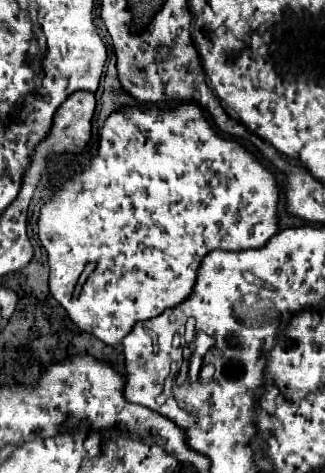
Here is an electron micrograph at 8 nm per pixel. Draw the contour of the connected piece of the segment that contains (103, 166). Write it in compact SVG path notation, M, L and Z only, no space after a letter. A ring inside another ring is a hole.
M182 104L174 110L140 110L140 108L126 108L122 112L114 112L108 116L98 144L98 154L92 158L86 172L76 174L72 180L68 180L60 190L54 194L54 198L42 206L40 220L38 220L38 238L48 254L50 264L50 294L58 300L58 304L68 312L72 322L80 326L84 332L94 334L106 344L120 344L120 340L132 330L132 326L140 320L154 318L162 314L166 308L172 308L180 304L190 292L196 282L196 270L202 262L202 258L210 250L246 250L246 248L260 248L264 246L272 234L278 232L278 220L276 220L276 206L278 206L278 186L274 176L240 144L220 138L216 130L212 130L212 124L204 118L202 108L196 104ZM88 262L96 262L94 272L88 276L88 280L82 286L80 296L74 296L72 290L76 288L76 278L84 272L84 266Z

